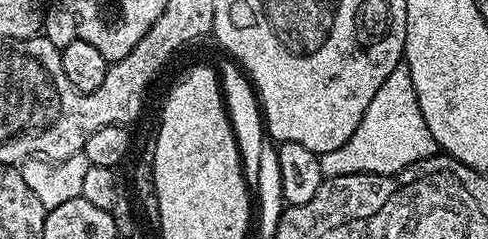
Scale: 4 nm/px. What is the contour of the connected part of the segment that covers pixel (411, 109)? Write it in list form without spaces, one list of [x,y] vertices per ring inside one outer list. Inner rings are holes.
[[[401,66],[395,68],[384,79],[382,86],[378,86],[378,94],[374,94],[374,98],[370,98],[370,106],[366,106],[366,114],[362,114],[362,122],[358,122],[358,130],[354,130],[352,137],[341,148],[329,152],[323,157],[322,168],[328,174],[375,174],[392,178],[435,157],[437,152],[436,140],[430,134],[430,130],[426,126],[426,118],[422,118],[422,110],[418,106],[418,94],[414,90],[410,70],[407,66]]]

